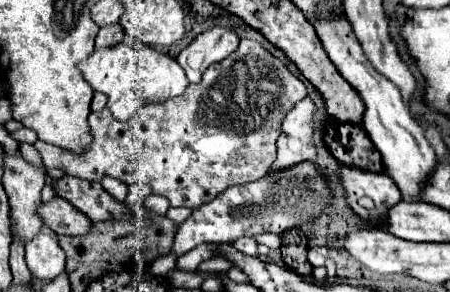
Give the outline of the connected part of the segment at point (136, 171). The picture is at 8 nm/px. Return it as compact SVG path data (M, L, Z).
M241 39L239 41L239 47L229 55L225 57L223 61L211 65L205 73L203 73L203 79L199 83L191 83L185 93L181 93L179 97L173 97L171 101L163 101L163 103L151 103L151 105L145 105L135 117L131 117L127 123L121 123L121 121L115 121L111 117L111 113L107 113L107 109L103 111L97 111L97 113L91 113L89 115L89 129L91 129L91 135L93 135L93 143L91 143L91 149L87 149L87 153L83 155L75 155L75 153L57 153L57 149L53 145L47 145L43 141L37 141L35 143L35 149L39 151L41 159L43 159L43 165L45 167L57 167L61 169L63 173L67 175L73 175L73 177L79 177L79 179L87 179L87 181L99 181L101 177L109 175L109 177L115 177L127 185L133 185L133 183L147 183L153 187L153 193L157 195L163 195L171 201L173 207L189 207L189 209L197 209L205 203L209 203L211 199L215 199L219 193L223 193L225 189L233 187L233 185L245 185L245 183L251 183L251 181L257 181L261 177L265 177L267 173L267 165L271 165L271 161L275 161L275 141L277 137L281 135L281 123L283 123L283 117L295 107L297 101L301 101L303 97L307 95L307 89L303 85L303 81L299 81L277 57L273 57L271 53L267 53L257 41L251 41L251 39Z

